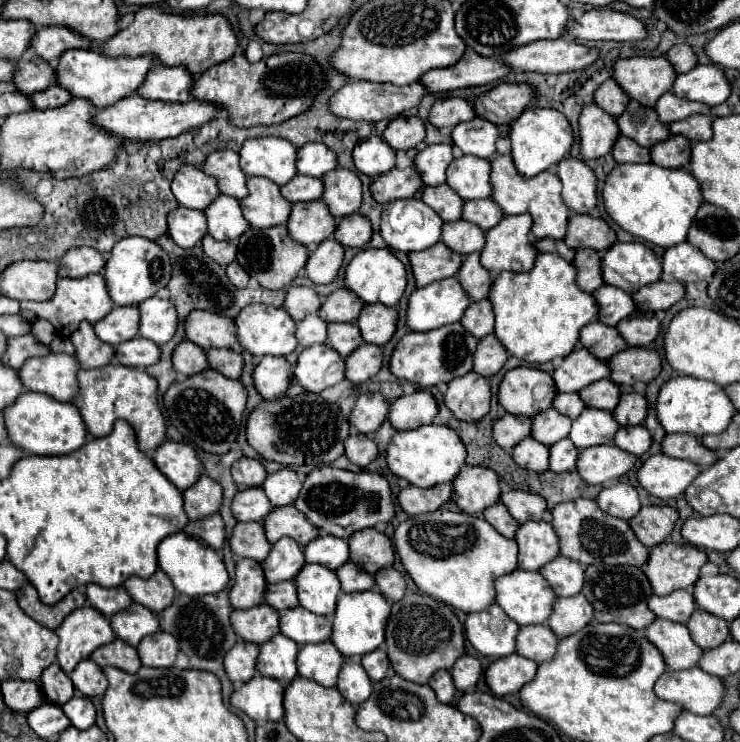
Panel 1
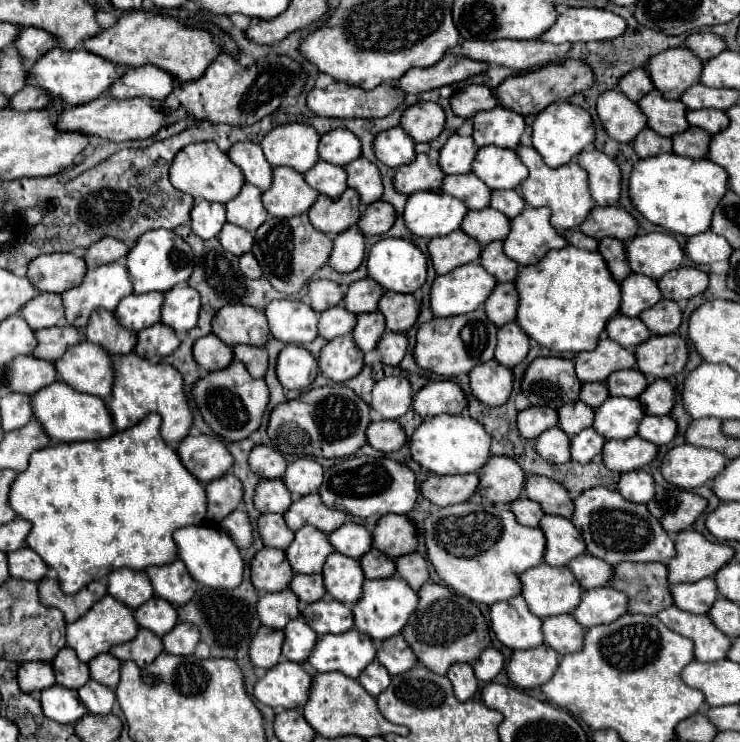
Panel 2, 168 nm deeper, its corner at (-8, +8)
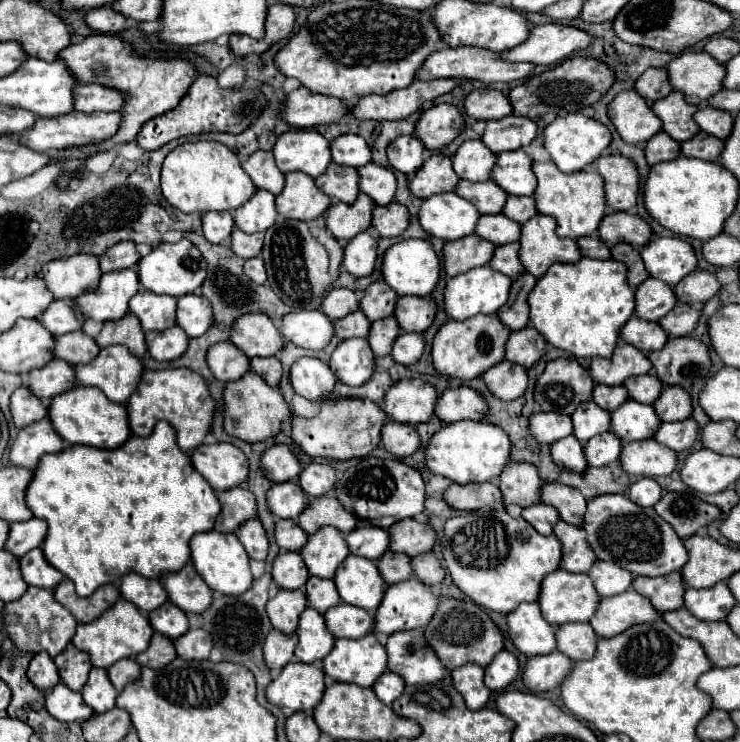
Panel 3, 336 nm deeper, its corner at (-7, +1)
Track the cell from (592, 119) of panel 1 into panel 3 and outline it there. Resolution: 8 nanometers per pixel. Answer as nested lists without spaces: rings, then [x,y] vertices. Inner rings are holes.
[[[620,91],[608,107],[608,117],[622,141],[632,145],[644,145],[662,129],[662,121],[636,91]]]

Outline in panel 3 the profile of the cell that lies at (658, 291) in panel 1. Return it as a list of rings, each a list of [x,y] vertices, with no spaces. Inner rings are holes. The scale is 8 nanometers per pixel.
[[[694,271],[674,287],[674,293],[678,301],[692,305],[692,303],[706,303],[718,289],[720,283],[716,281],[714,273]]]

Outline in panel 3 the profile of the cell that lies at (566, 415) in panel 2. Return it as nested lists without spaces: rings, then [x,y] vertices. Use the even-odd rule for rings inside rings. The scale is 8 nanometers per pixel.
[[[594,401],[582,403],[574,415],[572,415],[572,425],[574,425],[574,435],[580,443],[586,443],[594,435],[600,435],[608,431],[610,427],[610,413],[598,407]]]

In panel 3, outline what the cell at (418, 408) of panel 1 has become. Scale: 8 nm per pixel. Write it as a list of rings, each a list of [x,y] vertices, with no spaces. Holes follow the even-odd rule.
[[[470,387],[446,389],[434,405],[434,415],[444,423],[456,423],[462,419],[482,421],[486,415],[486,401]]]

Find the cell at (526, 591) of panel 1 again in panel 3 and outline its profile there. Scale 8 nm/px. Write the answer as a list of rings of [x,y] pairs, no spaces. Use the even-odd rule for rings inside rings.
[[[556,569],[542,581],[538,605],[542,617],[552,621],[588,621],[600,597],[588,575]]]

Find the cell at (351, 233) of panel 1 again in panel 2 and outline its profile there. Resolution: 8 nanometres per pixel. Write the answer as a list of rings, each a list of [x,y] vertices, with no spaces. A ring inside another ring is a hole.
[[[377,200],[375,204],[369,204],[361,218],[359,218],[359,228],[365,232],[365,236],[375,236],[375,234],[385,234],[393,222],[395,222],[397,214],[395,208],[389,202]]]

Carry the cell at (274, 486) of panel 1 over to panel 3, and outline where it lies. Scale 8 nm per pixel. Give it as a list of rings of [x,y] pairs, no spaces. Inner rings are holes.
[[[310,463],[300,475],[298,475],[300,487],[306,491],[308,497],[322,497],[328,491],[332,491],[336,483],[336,473],[330,465]]]

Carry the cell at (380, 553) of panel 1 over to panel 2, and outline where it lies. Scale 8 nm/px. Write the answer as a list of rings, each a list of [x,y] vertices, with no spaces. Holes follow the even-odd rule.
[[[387,514],[377,522],[373,530],[373,548],[379,548],[391,558],[415,552],[417,542],[415,524],[407,516]]]

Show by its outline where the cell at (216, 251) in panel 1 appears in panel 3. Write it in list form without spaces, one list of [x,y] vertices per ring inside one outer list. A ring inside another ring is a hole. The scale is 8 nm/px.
[[[234,229],[230,235],[230,249],[242,259],[252,259],[252,257],[260,255],[262,241],[264,241],[264,233],[248,235],[240,229]]]

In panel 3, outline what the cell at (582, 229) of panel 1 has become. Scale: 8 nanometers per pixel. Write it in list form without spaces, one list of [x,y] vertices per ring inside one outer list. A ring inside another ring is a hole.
[[[608,213],[604,215],[600,227],[598,227],[598,239],[602,239],[608,245],[616,243],[630,243],[630,245],[646,245],[652,235],[652,229],[644,219],[630,213]]]

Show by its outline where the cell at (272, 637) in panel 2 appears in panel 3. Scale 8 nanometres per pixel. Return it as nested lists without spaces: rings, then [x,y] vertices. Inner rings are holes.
[[[272,629],[266,635],[264,647],[262,647],[264,661],[266,661],[268,669],[282,669],[286,663],[290,663],[296,643],[298,643],[298,637],[294,633],[282,635],[280,631]]]

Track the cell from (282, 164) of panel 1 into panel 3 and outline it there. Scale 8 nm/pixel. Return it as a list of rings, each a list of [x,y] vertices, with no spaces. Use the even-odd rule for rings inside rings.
[[[290,129],[276,139],[272,149],[276,167],[282,173],[302,171],[310,177],[318,177],[326,171],[330,157],[330,141],[326,141],[316,129]]]

